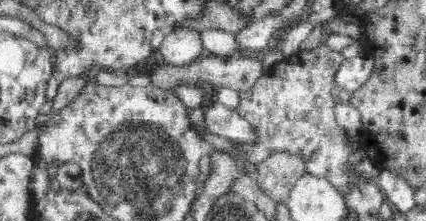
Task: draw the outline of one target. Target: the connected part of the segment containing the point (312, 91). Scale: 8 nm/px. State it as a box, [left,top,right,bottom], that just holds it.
[237,31,354,195]

